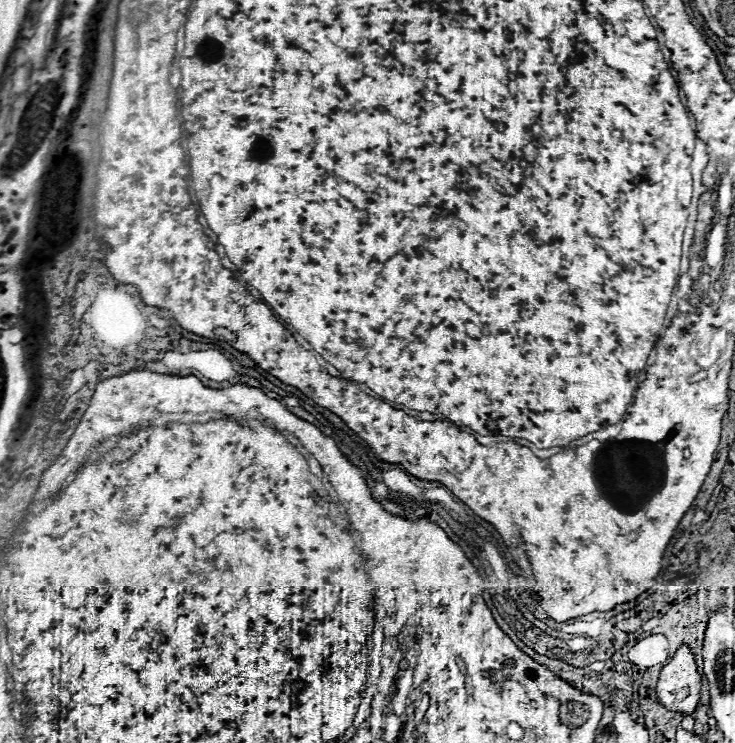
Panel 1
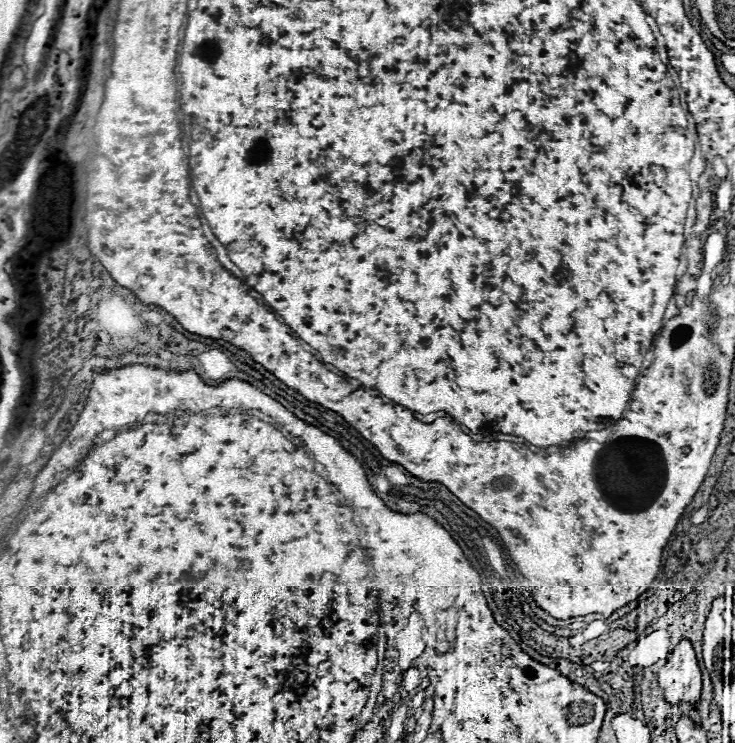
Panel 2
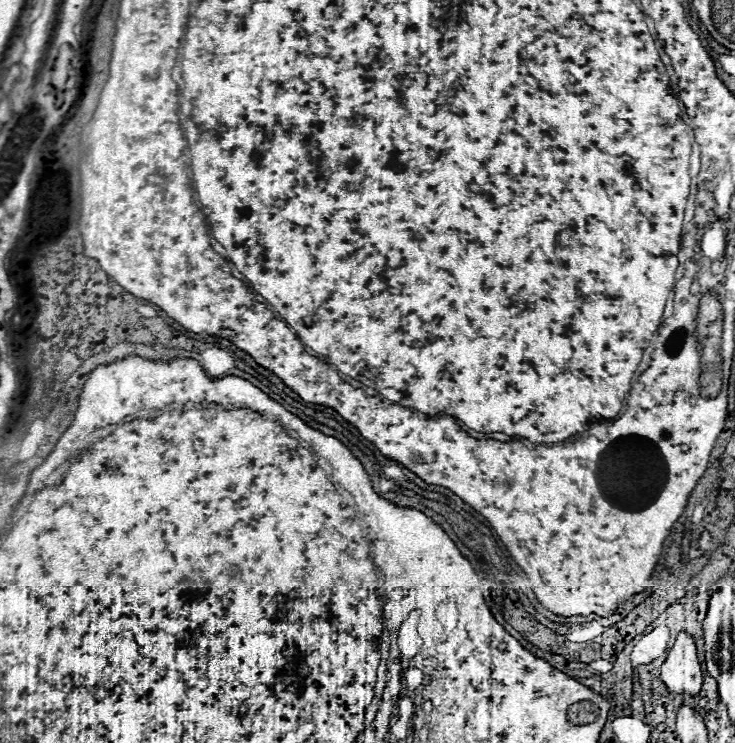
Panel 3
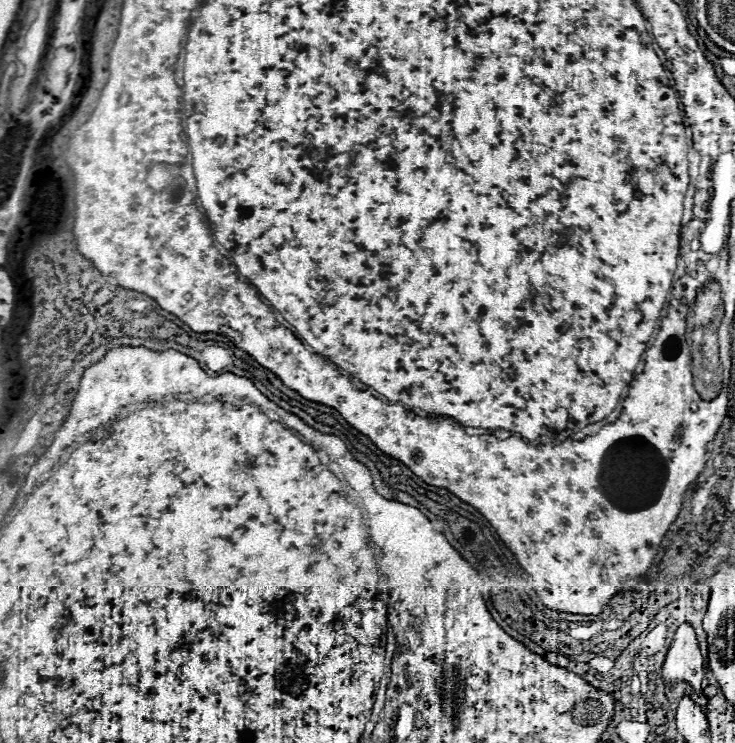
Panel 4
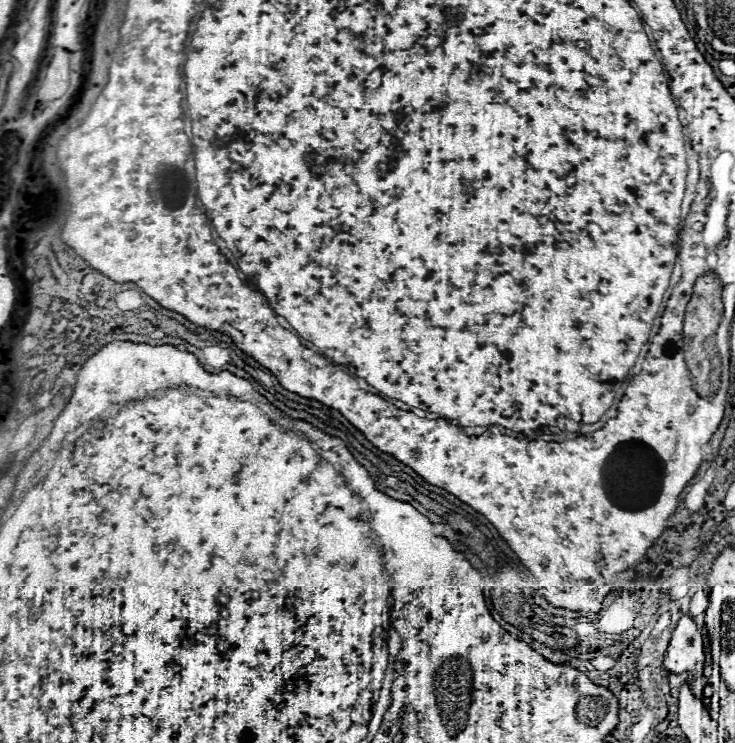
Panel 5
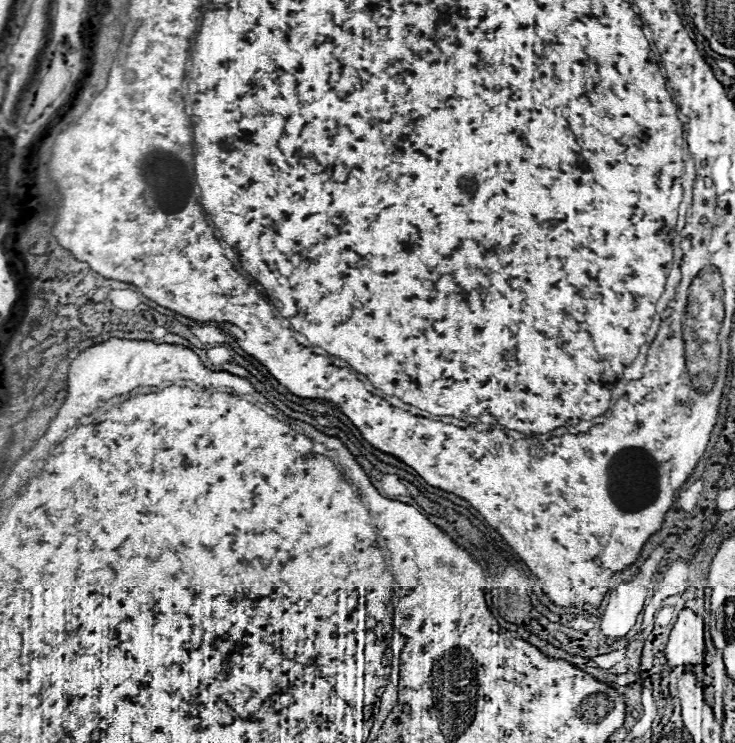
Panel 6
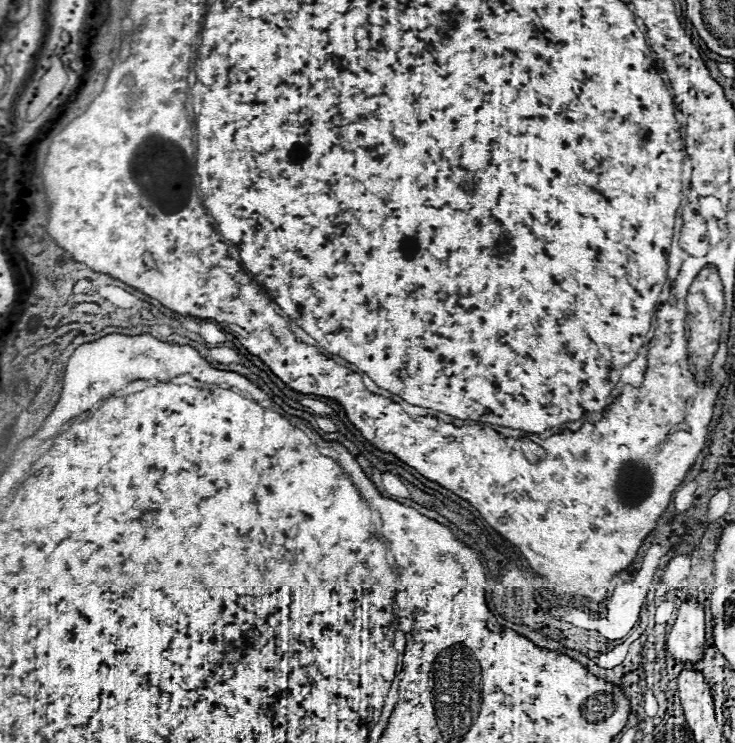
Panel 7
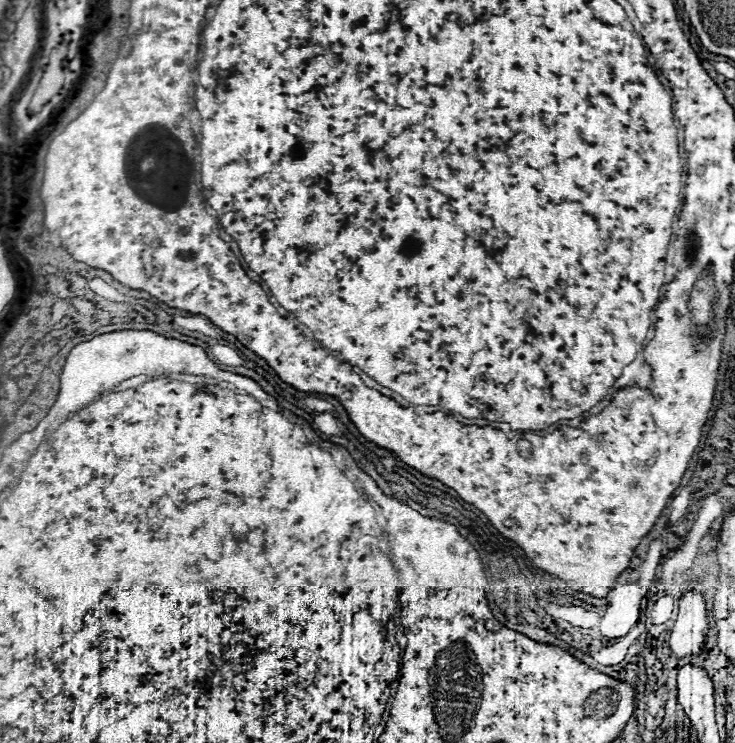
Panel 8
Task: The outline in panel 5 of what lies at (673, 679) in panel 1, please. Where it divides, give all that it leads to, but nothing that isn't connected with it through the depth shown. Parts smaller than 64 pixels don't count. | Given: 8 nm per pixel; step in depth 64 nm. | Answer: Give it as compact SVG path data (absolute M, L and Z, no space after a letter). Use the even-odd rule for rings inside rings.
M684 616L678 622L664 656L664 668L670 674L688 674L690 678L702 672L704 668L702 634L690 616Z

